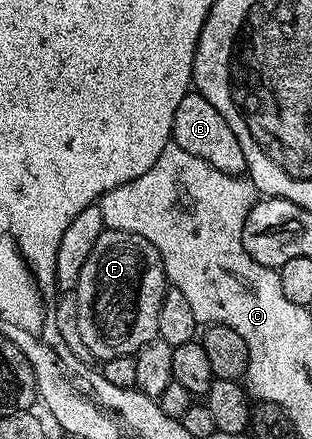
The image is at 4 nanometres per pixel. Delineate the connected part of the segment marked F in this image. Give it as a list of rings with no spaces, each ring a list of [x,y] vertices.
[[[105,229],[98,237],[98,241],[94,242],[94,247],[82,266],[81,276],[78,277],[74,290],[77,301],[78,330],[91,358],[103,361],[110,357],[134,356],[140,346],[155,338],[158,331],[158,313],[162,307],[165,290],[164,262],[158,249],[154,249],[154,245],[146,241],[146,237]]]

